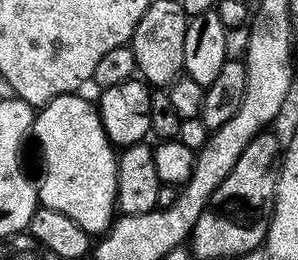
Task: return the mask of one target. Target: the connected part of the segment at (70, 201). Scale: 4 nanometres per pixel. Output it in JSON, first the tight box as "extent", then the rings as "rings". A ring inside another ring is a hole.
{"extent":[34,94,118,234],"rings":[[[69,94],[67,96],[59,96],[54,98],[50,103],[43,105],[35,113],[34,116],[34,137],[40,143],[40,156],[44,159],[44,181],[39,181],[38,184],[38,200],[41,205],[50,210],[58,210],[62,214],[66,214],[70,218],[74,218],[74,222],[78,222],[78,226],[82,226],[82,230],[86,230],[90,234],[103,234],[108,231],[108,227],[112,225],[114,217],[117,215],[118,209],[116,206],[116,187],[118,186],[118,170],[116,169],[116,162],[118,159],[117,149],[108,141],[106,130],[100,121],[100,113],[97,105],[92,104],[86,97],[80,96],[84,94]]]}

